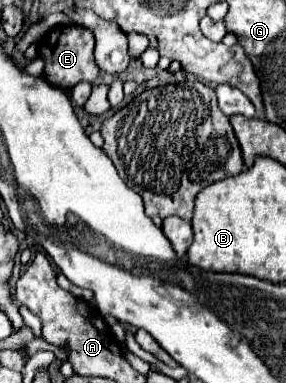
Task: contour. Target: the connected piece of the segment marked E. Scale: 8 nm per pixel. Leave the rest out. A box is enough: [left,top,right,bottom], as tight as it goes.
[39,25,99,89]

